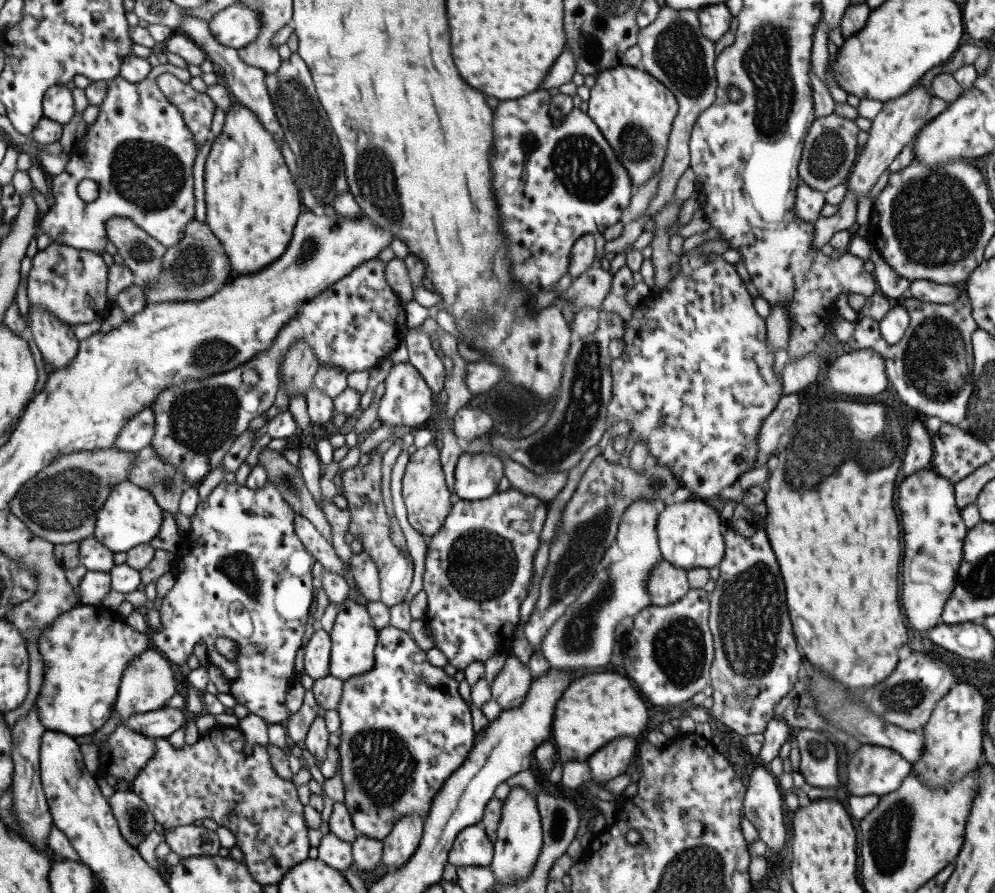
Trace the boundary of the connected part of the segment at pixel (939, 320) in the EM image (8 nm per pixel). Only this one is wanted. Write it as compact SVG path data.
M962 294L951 304L930 304L907 295L902 306L909 315L909 322L899 342L889 345L885 340L881 340L881 336L869 336L869 317L859 317L853 321L855 328L847 341L847 346L851 351L872 348L878 352L884 360L889 386L896 390L899 400L915 411L919 417L937 416L943 423L956 425L965 420L965 404L973 388L973 379L970 378L973 364L970 337L977 326L970 313L969 298Z

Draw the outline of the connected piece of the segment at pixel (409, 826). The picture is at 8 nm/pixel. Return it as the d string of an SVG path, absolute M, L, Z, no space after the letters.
M403 816L393 824L391 831L382 838L381 862L388 872L397 870L406 863L422 835L422 820L419 816Z

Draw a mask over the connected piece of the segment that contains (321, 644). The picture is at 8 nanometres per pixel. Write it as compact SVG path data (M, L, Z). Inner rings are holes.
M316 628L302 649L304 650L302 672L313 680L327 676L330 655L329 633L321 628Z

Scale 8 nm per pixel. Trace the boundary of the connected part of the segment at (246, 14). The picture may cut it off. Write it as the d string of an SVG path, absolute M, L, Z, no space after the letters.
M242 2L212 14L207 23L209 34L219 44L236 49L256 39L261 28L256 10Z

